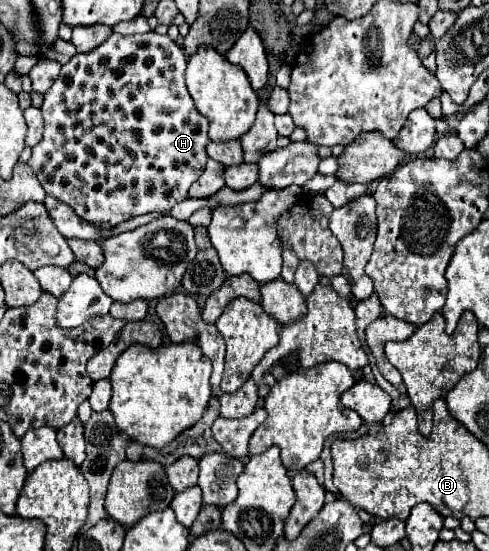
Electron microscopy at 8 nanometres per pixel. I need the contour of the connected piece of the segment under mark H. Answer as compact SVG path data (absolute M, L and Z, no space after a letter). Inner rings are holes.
M157 32L135 34L135 36L111 34L95 50L91 50L87 54L75 54L67 64L63 64L59 78L45 92L45 100L43 100L43 106L41 106L41 112L43 112L43 118L45 118L43 140L33 148L33 154L27 162L31 166L31 170L35 172L35 176L39 178L45 192L63 200L63 202L67 202L71 208L75 208L75 212L83 220L99 222L99 226L117 226L119 222L125 222L125 220L129 220L133 216L139 216L139 214L151 214L151 212L165 214L177 202L185 200L189 186L203 172L203 166L207 162L207 150L205 148L207 148L207 142L209 142L209 136L207 136L209 122L207 122L207 118L203 118L203 114L199 114L199 110L195 110L195 104L191 102L191 94L185 86L185 66L187 66L187 60L185 60L183 48L177 42L173 42L167 34L157 34Z

